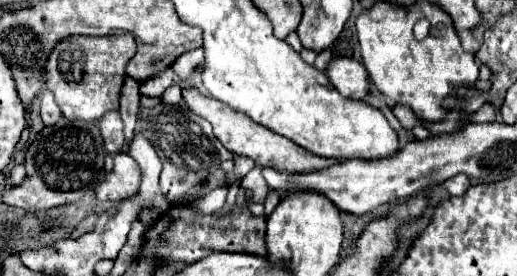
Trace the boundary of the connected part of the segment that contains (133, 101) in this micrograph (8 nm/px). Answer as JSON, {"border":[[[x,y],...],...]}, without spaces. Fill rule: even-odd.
{"border":[[[126,76],[124,86],[122,86],[120,114],[122,114],[122,120],[124,120],[124,134],[126,134],[124,152],[128,152],[128,142],[134,136],[136,122],[138,122],[138,116],[140,116],[140,84],[136,84],[136,80],[132,80],[130,76]]]}

